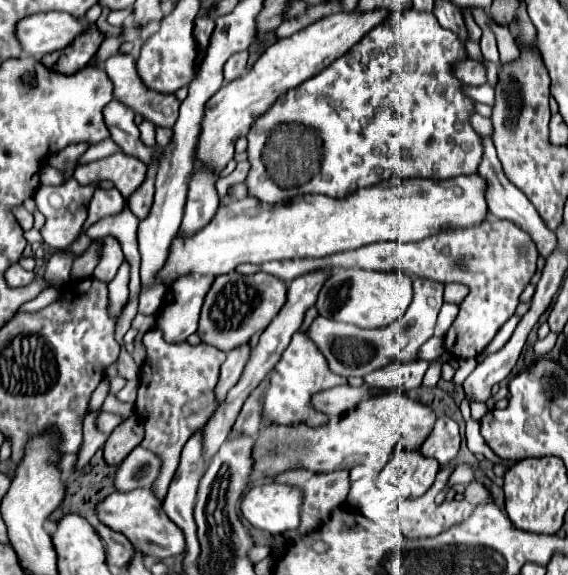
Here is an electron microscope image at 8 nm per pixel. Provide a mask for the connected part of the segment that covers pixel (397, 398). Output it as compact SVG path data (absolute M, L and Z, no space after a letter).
M387 392L381 396L371 396L359 408L333 420L333 424L323 428L263 428L255 442L255 474L275 476L293 466L307 466L317 472L331 470L351 470L353 466L365 464L381 470L395 450L401 446L405 450L417 450L427 440L435 426L435 412L415 402L399 392Z

